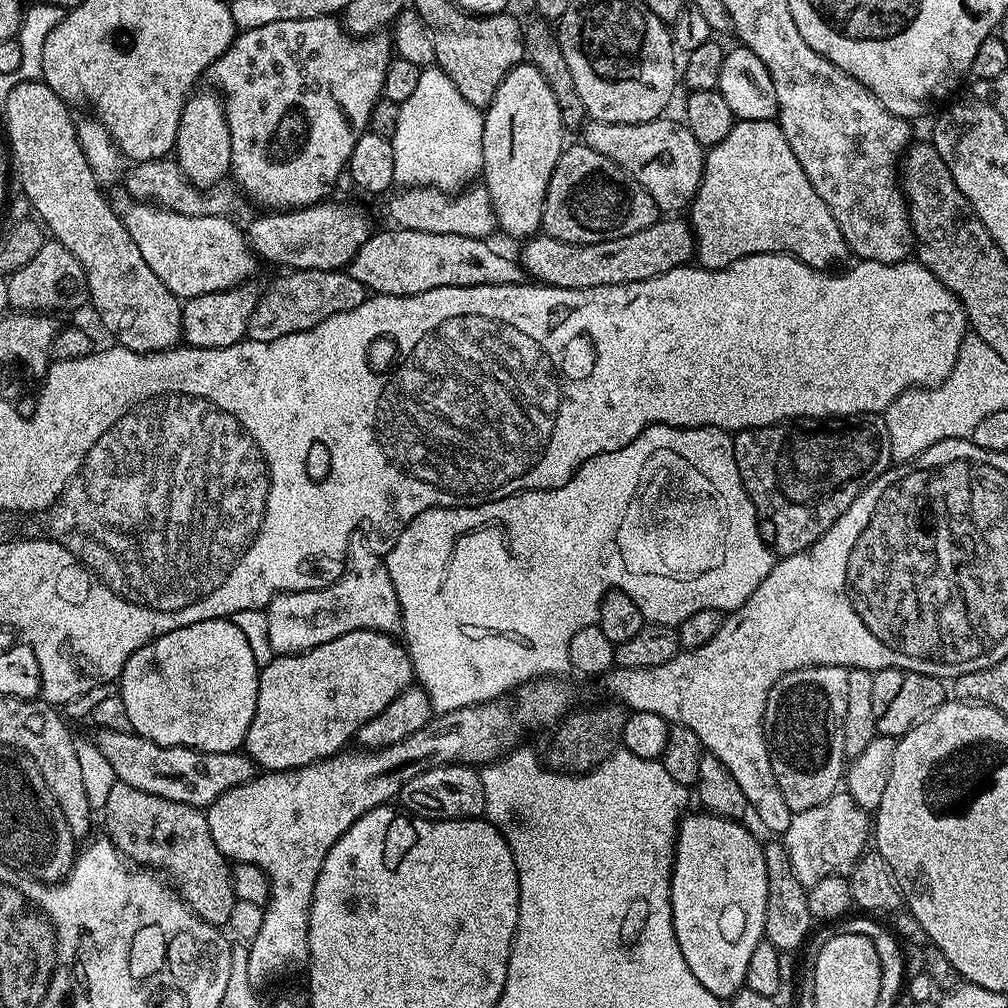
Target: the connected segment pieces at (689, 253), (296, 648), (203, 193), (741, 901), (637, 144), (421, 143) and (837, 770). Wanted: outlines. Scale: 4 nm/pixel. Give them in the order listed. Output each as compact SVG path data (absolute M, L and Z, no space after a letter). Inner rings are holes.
M660 218L655 224L646 226L646 230L638 230L638 234L626 234L622 238L610 238L606 242L594 242L593 244L562 242L547 234L537 234L523 241L524 249L521 250L520 256L518 255L518 263L533 281L549 288L586 290L594 286L642 282L646 278L666 274L675 268L683 268L693 259L696 251L696 238L691 223L687 219L676 219L680 218Z
M353 543L350 548L350 559L344 569L344 575L335 584L325 588L316 588L313 592L282 592L274 601L274 648L280 654L309 652L314 646L322 646L322 642L330 642L347 632L354 630L370 630L371 632L395 633L400 628L400 603L394 594L394 586L390 582L388 567L383 559L371 552L367 543Z
M165 158L163 160L146 160L135 165L132 173L129 171L128 192L140 202L151 202L167 210L187 216L228 216L231 208L239 200L242 200L241 193L235 183L221 182L211 185L207 190L197 186L182 174L180 165L175 159Z
M696 810L693 816L685 815L681 819L672 858L670 902L678 950L682 950L686 966L690 966L690 974L694 974L694 978L698 978L698 982L702 982L710 994L721 998L731 998L745 987L744 979L754 946L764 940L768 897L764 844L756 841L755 834L744 826L739 820L727 820L710 812Z
M661 118L641 124L607 124L601 120L589 119L582 128L582 133L584 132L582 143L590 150L598 150L598 154L613 160L623 172L637 180L648 191L650 198L654 198L661 213L676 214L679 213L676 212L679 208L687 209L696 196L698 186L702 182L706 152L700 147L694 134L690 134L687 124L679 119L676 119L677 121L668 119Z
M429 66L420 73L418 86L414 94L406 98L400 105L398 114L398 130L390 138L394 146L394 178L400 186L429 186L452 192L463 187L474 176L479 177L484 167L482 158L482 130L484 117L481 109L470 106L462 94L458 94L458 86L446 78L441 68Z
M810 666L786 673L768 692L764 711L764 737L768 743L770 766L774 766L774 778L778 778L778 790L782 790L782 798L786 798L786 806L790 806L793 814L822 806L826 798L836 795L845 779L844 719L847 685L848 669L842 666Z

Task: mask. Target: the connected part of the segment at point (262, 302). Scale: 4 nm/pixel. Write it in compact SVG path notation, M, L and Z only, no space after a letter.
M302 268L288 270L283 274L285 276L278 277L268 289L265 287L261 291L260 300L254 306L254 314L250 314L247 339L274 342L274 338L310 330L318 326L318 322L326 322L326 318L334 314L362 306L362 302L370 295L364 284L346 270L327 272Z

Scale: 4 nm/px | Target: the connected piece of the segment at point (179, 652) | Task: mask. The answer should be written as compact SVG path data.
M231 618L190 622L190 626L170 630L170 634L162 634L157 640L151 640L149 644L142 646L142 650L135 652L124 664L124 669L118 681L120 701L124 704L123 719L128 719L127 727L131 731L138 733L139 736L150 742L154 742L159 748L196 748L200 752L235 752L243 749L244 739L250 730L250 722L256 713L260 669L261 665L254 662L254 654L250 650L250 645L246 643L242 630L238 630L238 626L234 626Z

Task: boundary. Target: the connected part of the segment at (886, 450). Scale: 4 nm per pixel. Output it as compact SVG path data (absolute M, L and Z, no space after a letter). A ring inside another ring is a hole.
M880 414L834 416L818 420L805 418L783 424L762 426L761 428L747 428L735 433L732 441L734 442L734 462L738 462L738 474L742 478L742 486L756 511L756 520L760 523L760 536L765 544L772 549L773 553L780 558L798 554L802 550L806 550L814 542L818 542L818 538L822 538L822 534L826 534L830 530L830 526L834 526L834 522L838 522L838 518L842 518L842 514L846 514L850 502L854 502L854 498L858 498L860 491L866 486L870 486L886 469L893 467L894 464L890 454L890 430L886 430L886 422L883 415Z

